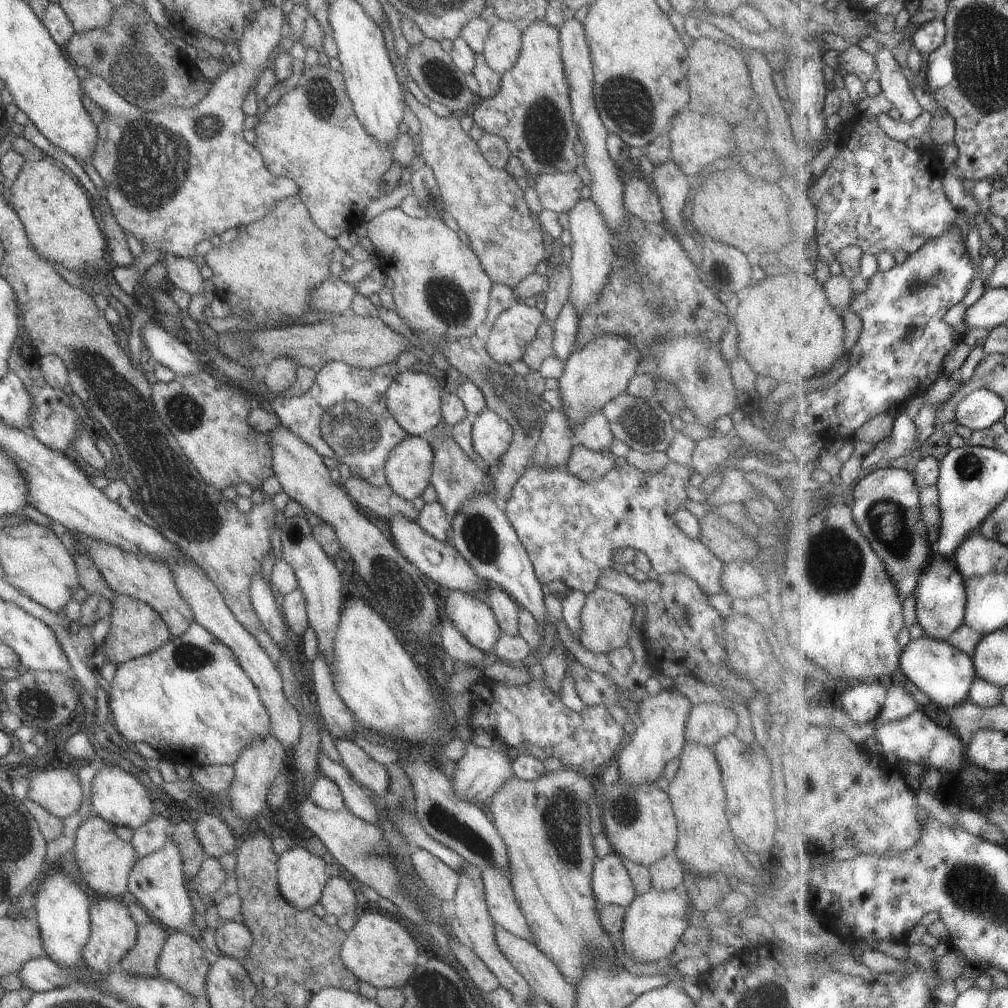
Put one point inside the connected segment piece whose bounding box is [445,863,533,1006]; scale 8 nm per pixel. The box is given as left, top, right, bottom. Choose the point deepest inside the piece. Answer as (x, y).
(472, 925)

